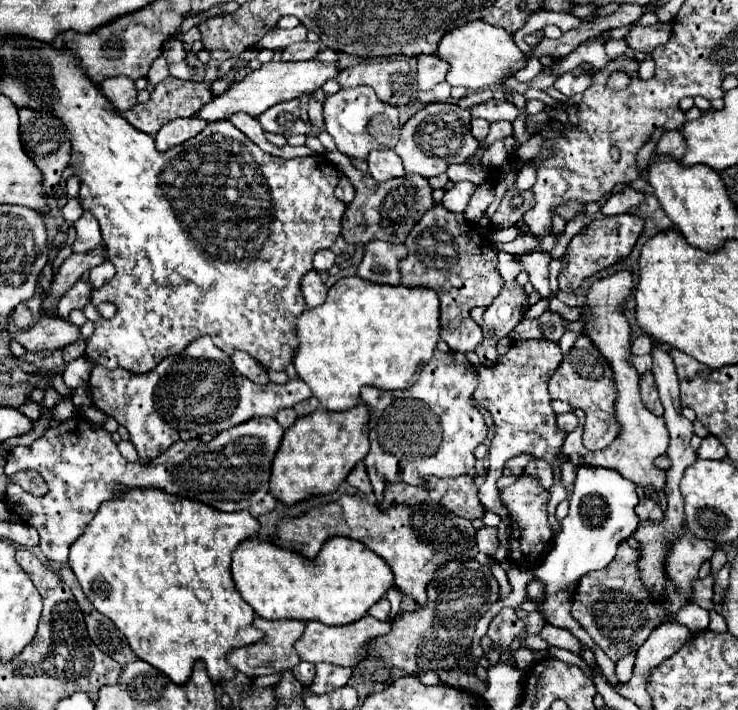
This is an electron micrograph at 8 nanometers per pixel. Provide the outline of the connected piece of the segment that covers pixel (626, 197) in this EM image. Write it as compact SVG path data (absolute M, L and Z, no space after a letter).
M636 190L614 192L614 194L606 200L606 204L600 208L600 212L602 212L604 216L624 214L624 212L630 212L630 208L638 206L642 200L644 200L644 194L642 194L642 192L636 192Z

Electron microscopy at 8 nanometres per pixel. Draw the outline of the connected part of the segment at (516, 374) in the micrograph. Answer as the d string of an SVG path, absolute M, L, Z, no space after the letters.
M514 340L510 350L488 368L478 368L478 388L474 392L474 400L480 408L486 408L492 414L496 434L492 438L488 456L490 468L484 484L480 486L480 502L496 512L504 522L510 520L508 508L500 500L500 490L496 480L502 476L504 464L518 454L534 454L536 458L544 458L554 462L554 456L560 452L560 444L566 432L556 428L556 412L552 410L548 384L544 376L550 376L562 360L560 346L548 340Z

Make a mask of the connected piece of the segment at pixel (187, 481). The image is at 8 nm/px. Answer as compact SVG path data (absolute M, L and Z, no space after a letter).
M76 412L72 418L58 422L56 426L46 428L46 432L34 440L28 448L16 446L6 456L6 476L16 474L18 470L36 470L48 484L48 492L44 496L32 496L26 494L18 484L8 484L6 488L6 502L14 516L22 524L28 524L38 530L40 534L40 550L48 560L54 562L66 562L70 546L84 534L88 522L94 518L98 506L112 498L112 494L118 492L118 484L124 484L124 488L162 488L166 492L172 492L176 496L188 496L190 500L200 500L204 504L210 504L216 510L224 512L236 512L236 510L248 510L254 518L260 514L268 514L276 506L276 498L270 494L270 474L272 474L272 462L278 452L278 446L282 442L284 428L272 418L272 420L248 420L236 428L224 430L216 434L210 442L200 440L182 440L174 442L166 452L162 452L158 458L150 460L148 466L132 464L122 458L118 452L110 432L104 430L102 424L88 420L84 414Z

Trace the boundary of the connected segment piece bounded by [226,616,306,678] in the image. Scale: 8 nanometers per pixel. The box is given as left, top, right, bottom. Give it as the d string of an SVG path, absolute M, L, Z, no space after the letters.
M260 616L254 618L254 628L262 630L264 632L264 638L250 644L250 646L242 646L242 648L232 648L226 656L228 664L234 666L238 672L250 676L250 678L256 678L256 676L266 676L266 674L276 674L276 672L282 672L282 670L290 670L294 668L300 658L294 650L294 642L302 636L304 632L304 622L300 620L264 620Z

